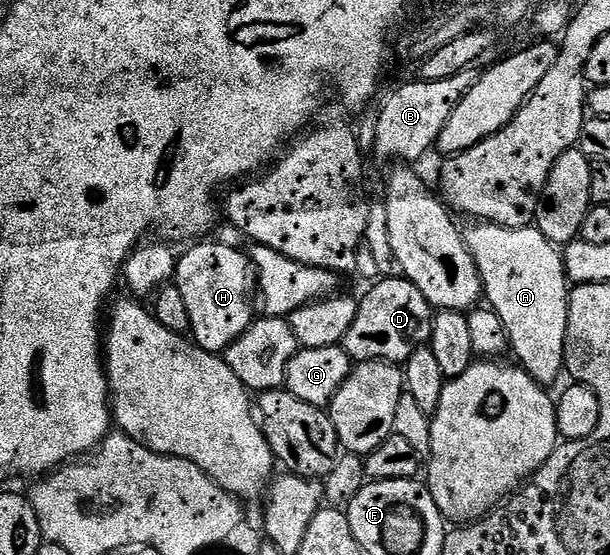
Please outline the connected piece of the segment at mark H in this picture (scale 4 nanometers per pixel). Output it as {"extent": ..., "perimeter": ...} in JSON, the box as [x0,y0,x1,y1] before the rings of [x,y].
{"extent":[172,242,258,354],"perimeter":[[[210,242],[191,243],[194,245],[178,256],[172,283],[184,297],[190,319],[189,335],[194,343],[205,352],[222,354],[256,319],[258,276],[245,251],[230,244],[206,243]]]}

